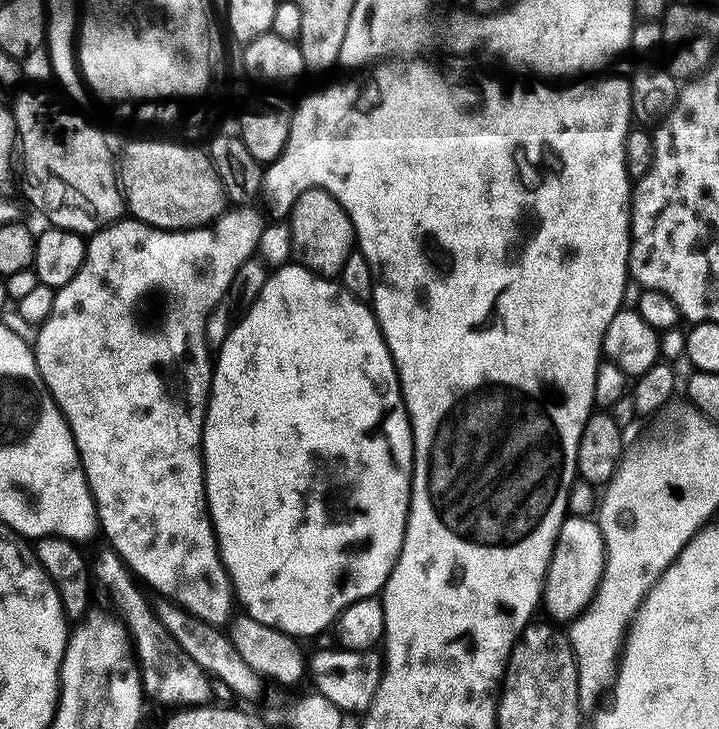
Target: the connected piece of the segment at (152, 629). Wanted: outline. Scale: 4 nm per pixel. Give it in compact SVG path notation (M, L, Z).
M105 548L90 566L93 581L107 590L113 608L123 614L122 622L129 641L134 649L134 658L140 674L141 688L145 695L172 706L200 706L211 697L211 681L196 662L178 646L172 635L162 626L155 612L140 590L141 585L135 580L131 569L111 548Z

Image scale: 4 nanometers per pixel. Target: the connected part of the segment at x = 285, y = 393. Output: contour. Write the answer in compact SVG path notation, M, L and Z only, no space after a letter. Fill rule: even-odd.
M288 262L277 267L269 275L266 286L262 286L262 294L253 304L247 305L244 317L232 328L232 333L220 344L220 353L215 353L214 367L212 370L212 389L208 392L208 409L204 415L204 489L208 495L208 515L212 517L212 529L216 532L216 545L220 547L220 561L224 563L224 569L228 571L228 578L232 582L234 596L237 601L244 603L243 611L249 616L255 617L266 626L285 632L287 636L301 638L300 636L316 636L324 627L331 625L339 616L340 611L359 600L375 597L384 587L388 575L394 570L398 554L402 550L404 531L408 525L408 503L412 497L412 421L408 419L408 412L404 409L404 396L400 393L400 379L396 373L396 367L392 361L392 355L388 344L384 341L384 335L380 332L380 324L376 320L376 314L365 301L359 300L347 292L343 283L335 279L321 276L304 267L299 262Z

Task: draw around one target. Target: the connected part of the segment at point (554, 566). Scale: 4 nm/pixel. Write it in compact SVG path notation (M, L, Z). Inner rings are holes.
M565 516L556 539L556 545L552 551L552 557L548 563L548 573L544 579L543 611L548 611L553 616L553 618L551 617L553 621L564 620L563 622L571 622L575 620L594 598L603 573L604 535L600 532L599 523L595 519L586 516Z

